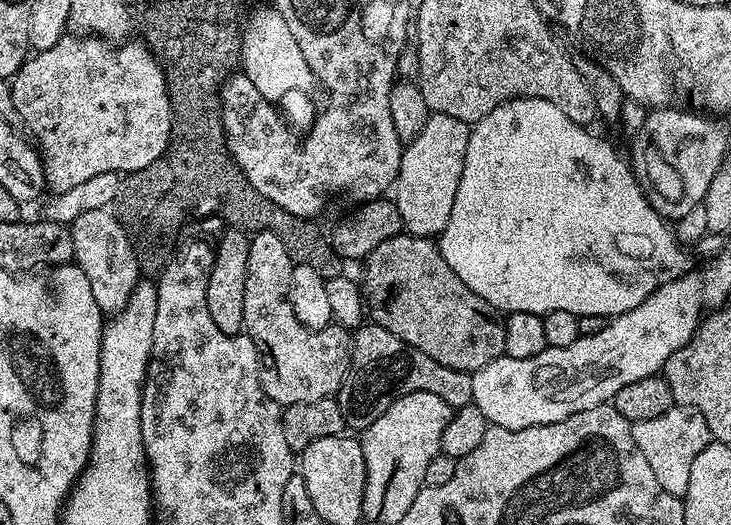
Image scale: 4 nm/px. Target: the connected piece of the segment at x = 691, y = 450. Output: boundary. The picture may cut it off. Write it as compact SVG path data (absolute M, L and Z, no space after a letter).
M674 406L666 410L666 414L658 414L658 418L646 418L646 422L633 424L632 433L634 442L638 442L638 450L642 450L650 470L654 470L654 478L658 478L658 486L683 498L690 486L690 469L694 467L694 458L698 458L698 454L702 454L712 440L706 418L702 418L702 414L693 408Z

